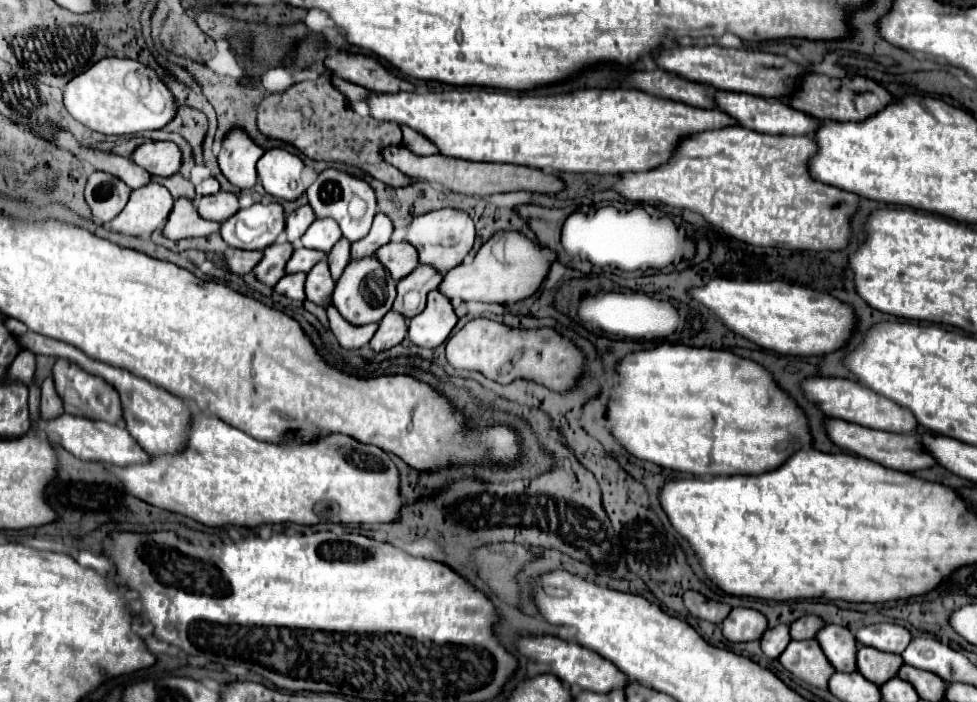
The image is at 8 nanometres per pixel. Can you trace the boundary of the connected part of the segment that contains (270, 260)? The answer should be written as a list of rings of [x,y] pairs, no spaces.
[[[274,243],[274,245],[266,247],[262,253],[264,255],[256,263],[252,273],[260,283],[274,287],[280,281],[280,277],[284,275],[284,265],[292,255],[292,245],[290,243]]]

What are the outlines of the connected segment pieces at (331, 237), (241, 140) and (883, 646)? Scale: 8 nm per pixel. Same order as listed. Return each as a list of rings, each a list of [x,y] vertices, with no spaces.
[[[314,221],[308,231],[302,235],[302,245],[308,247],[308,249],[316,249],[316,251],[322,251],[322,253],[330,253],[330,249],[338,243],[338,239],[342,237],[340,229],[338,229],[338,223],[336,221]]]
[[[234,129],[222,143],[218,165],[224,177],[238,189],[252,189],[256,185],[256,161],[264,155],[244,131]]]
[[[878,623],[878,625],[866,625],[856,631],[856,641],[860,645],[874,647],[884,653],[902,653],[906,645],[910,643],[912,635],[908,629],[894,625],[894,623]]]

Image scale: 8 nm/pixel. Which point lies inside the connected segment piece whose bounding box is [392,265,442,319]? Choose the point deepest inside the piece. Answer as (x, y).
(412, 290)

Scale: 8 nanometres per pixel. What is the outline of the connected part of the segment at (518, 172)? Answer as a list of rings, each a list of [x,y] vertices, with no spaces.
[[[402,145],[386,147],[380,151],[386,163],[400,169],[404,175],[410,175],[414,179],[426,179],[430,183],[442,183],[444,187],[464,193],[464,195],[492,195],[492,193],[508,193],[508,191],[532,191],[532,193],[558,193],[564,185],[554,173],[544,173],[540,169],[530,167],[518,167],[518,165],[500,165],[500,163],[474,163],[464,159],[452,159],[442,155],[430,155],[430,157],[418,157],[412,151],[408,151]]]

